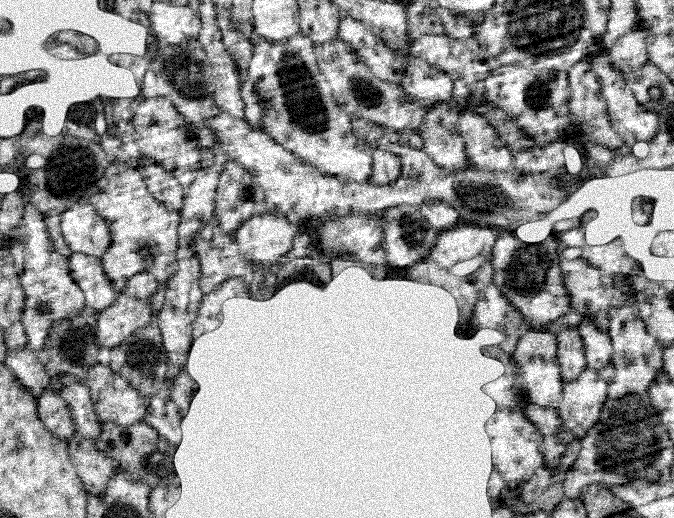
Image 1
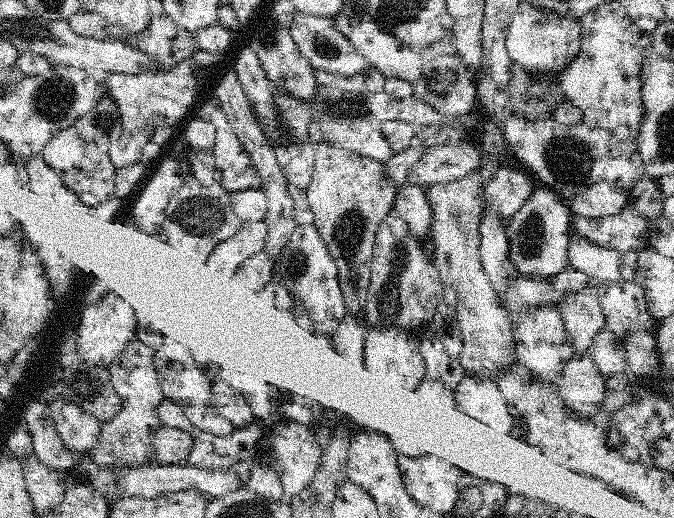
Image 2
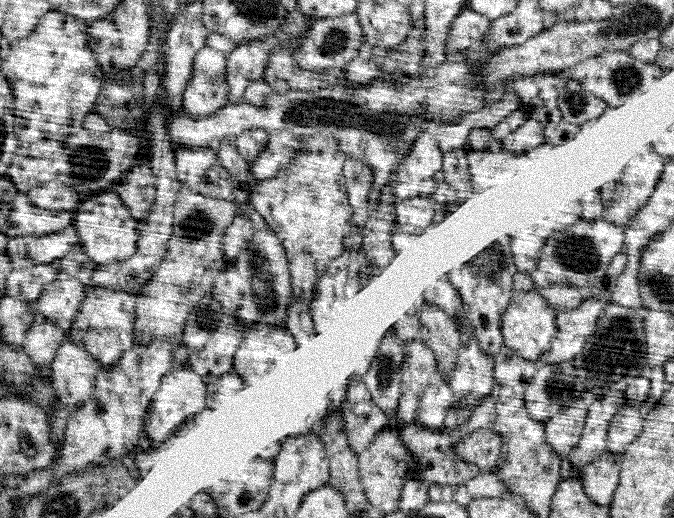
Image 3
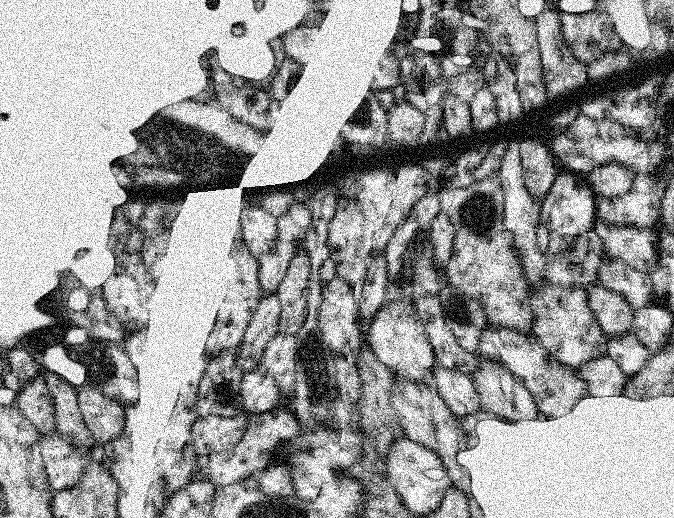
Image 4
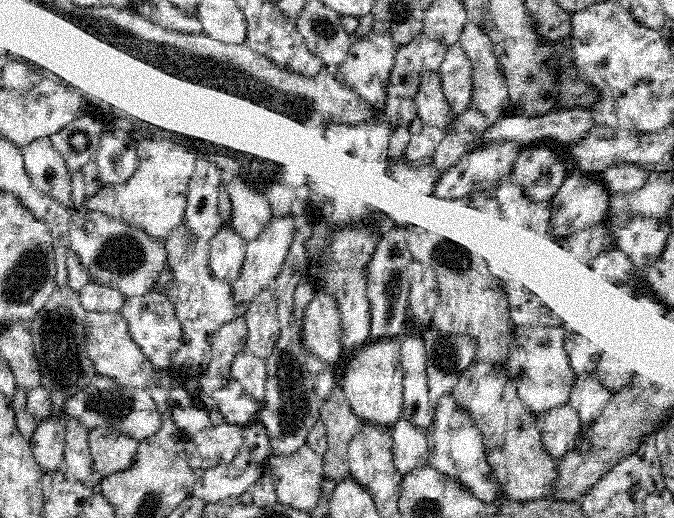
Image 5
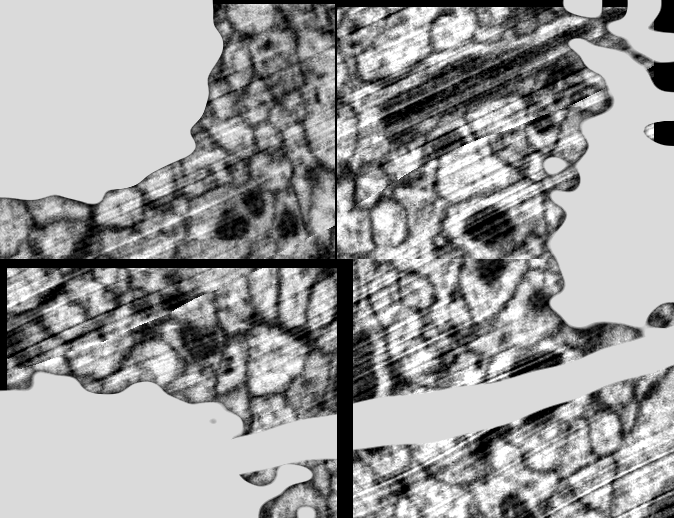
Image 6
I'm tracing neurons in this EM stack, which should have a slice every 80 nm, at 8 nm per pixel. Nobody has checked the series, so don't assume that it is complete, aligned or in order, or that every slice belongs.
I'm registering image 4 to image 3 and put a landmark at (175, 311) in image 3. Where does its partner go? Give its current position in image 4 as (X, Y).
(488, 307)

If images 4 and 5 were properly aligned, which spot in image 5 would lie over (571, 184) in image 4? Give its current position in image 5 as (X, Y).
(578, 187)

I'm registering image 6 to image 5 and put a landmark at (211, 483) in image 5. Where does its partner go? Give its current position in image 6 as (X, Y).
(456, 500)

